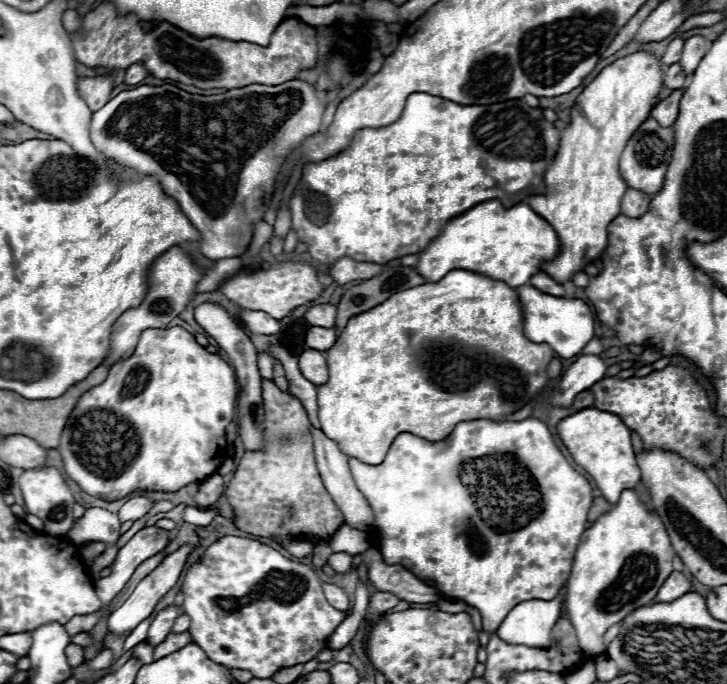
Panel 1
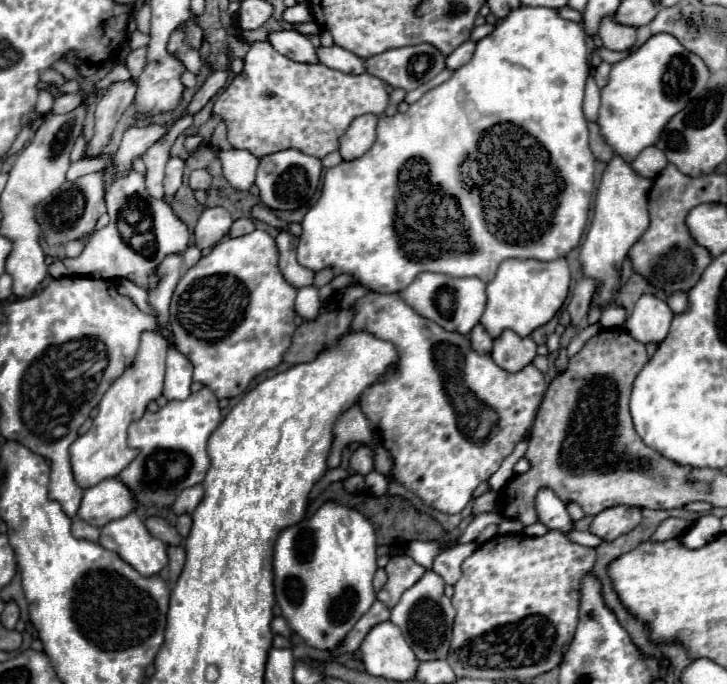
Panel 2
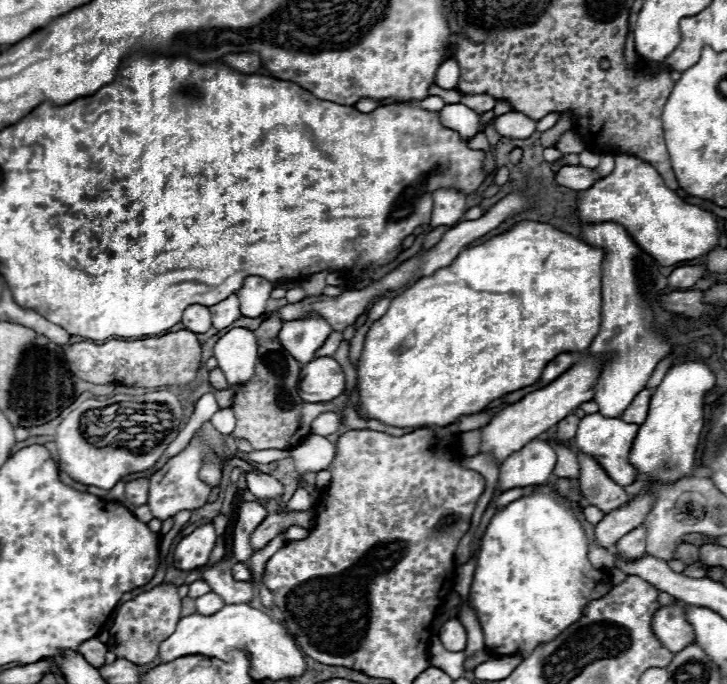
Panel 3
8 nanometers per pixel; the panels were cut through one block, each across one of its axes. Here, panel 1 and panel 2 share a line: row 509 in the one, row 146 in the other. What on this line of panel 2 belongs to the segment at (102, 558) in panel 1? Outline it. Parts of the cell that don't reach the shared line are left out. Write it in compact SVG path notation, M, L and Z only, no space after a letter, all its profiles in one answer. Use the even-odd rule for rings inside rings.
M130 78L124 82L112 82L106 88L106 92L102 94L102 98L98 98L98 102L96 102L96 128L94 128L94 138L88 144L88 152L86 152L88 156L102 154L116 122L120 120L124 110L132 104L134 94L136 94L136 82Z

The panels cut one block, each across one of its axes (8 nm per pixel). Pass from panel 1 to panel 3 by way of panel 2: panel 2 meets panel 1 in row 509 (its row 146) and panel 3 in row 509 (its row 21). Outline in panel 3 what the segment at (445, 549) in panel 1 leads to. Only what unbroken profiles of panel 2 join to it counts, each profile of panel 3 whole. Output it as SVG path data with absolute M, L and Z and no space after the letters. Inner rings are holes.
M540 486L534 494L500 508L484 532L468 602L478 614L486 646L496 654L530 656L538 644L554 640L570 624L576 624L588 602L606 596L614 588L608 572L596 570L588 562L586 534L568 504L570 500L562 498L552 486Z

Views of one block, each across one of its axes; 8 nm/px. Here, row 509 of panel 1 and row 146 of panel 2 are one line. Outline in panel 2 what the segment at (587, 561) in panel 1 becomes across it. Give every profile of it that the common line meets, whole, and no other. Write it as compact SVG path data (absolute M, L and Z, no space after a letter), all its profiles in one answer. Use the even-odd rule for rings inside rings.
M656 34L648 38L640 48L612 66L598 114L602 136L626 162L632 162L646 146L656 144L674 114L706 90L708 78L710 70L704 60L686 50L674 36Z

